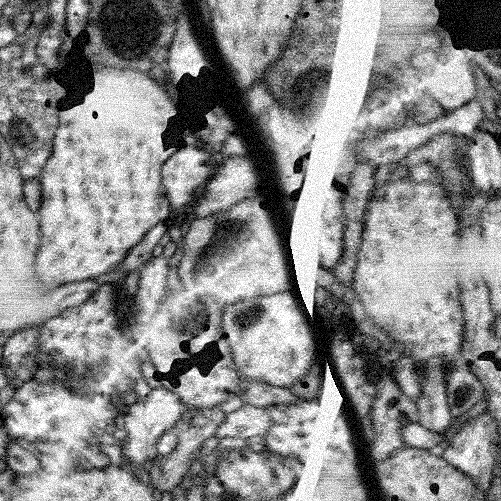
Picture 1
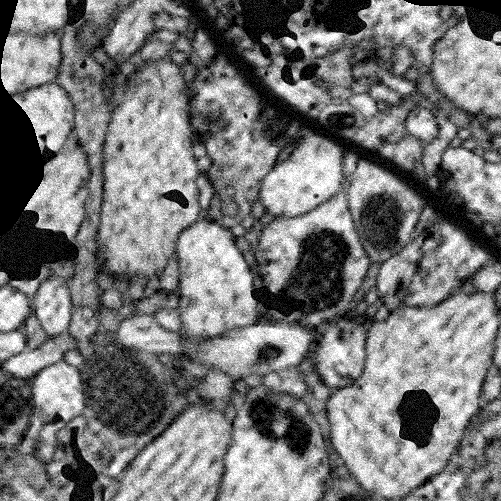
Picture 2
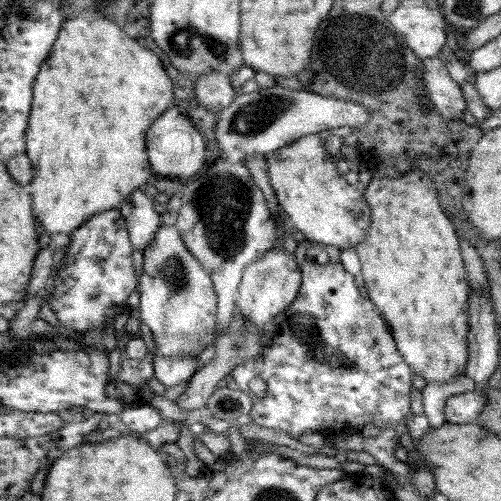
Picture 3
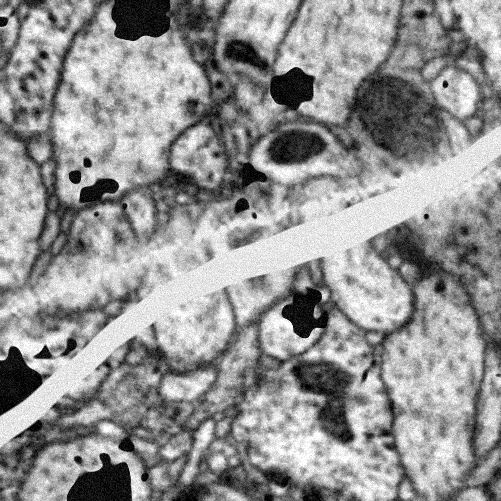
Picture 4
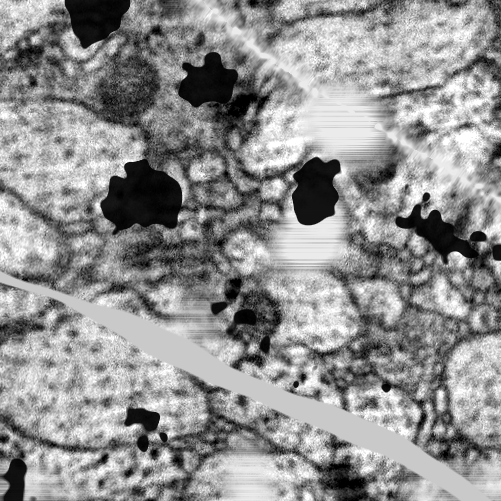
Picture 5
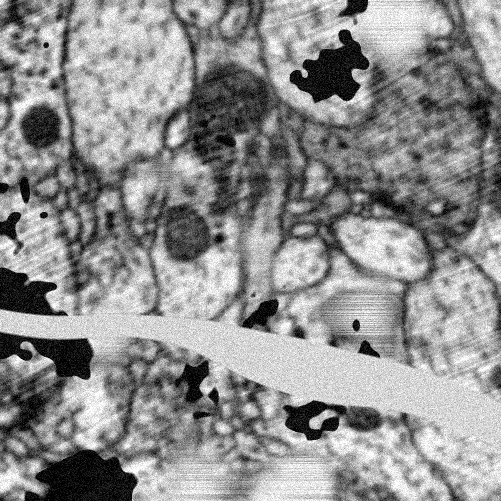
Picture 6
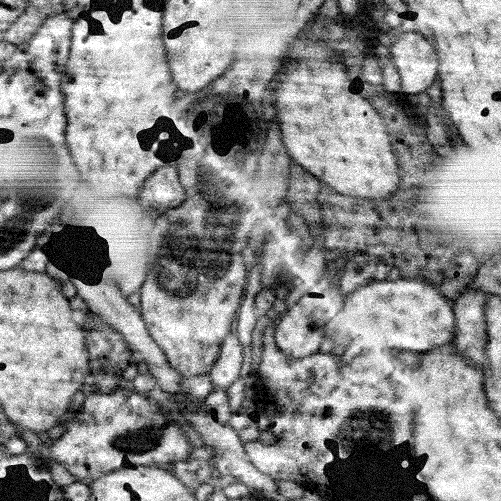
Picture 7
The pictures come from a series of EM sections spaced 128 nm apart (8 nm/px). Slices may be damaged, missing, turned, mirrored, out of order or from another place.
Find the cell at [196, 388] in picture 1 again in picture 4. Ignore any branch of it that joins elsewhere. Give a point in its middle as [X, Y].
[193, 319]

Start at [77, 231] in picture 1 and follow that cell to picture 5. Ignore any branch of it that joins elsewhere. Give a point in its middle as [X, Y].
[97, 380]

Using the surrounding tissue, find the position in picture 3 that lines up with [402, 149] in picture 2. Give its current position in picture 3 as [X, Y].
[162, 395]

